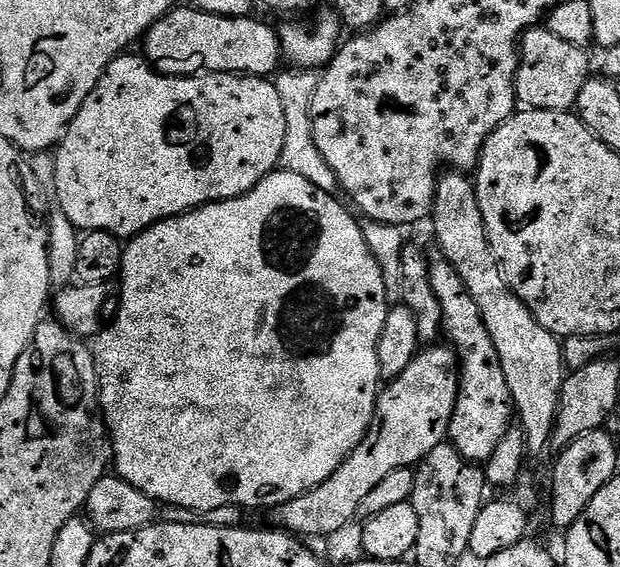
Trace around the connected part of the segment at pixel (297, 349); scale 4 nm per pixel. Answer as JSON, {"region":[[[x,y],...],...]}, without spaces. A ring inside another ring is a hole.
{"region":[[[278,169],[272,171],[263,181],[259,181],[259,185],[251,188],[246,195],[240,195],[234,199],[224,199],[218,203],[205,203],[201,207],[193,208],[192,211],[185,211],[181,215],[172,215],[169,219],[151,225],[146,231],[140,231],[139,234],[133,236],[124,244],[124,248],[125,252],[123,253],[119,276],[121,304],[117,307],[117,316],[114,317],[113,324],[110,327],[108,324],[104,329],[97,332],[91,343],[99,384],[101,413],[105,425],[109,429],[109,441],[113,444],[111,463],[116,474],[120,475],[123,481],[135,485],[135,489],[139,489],[139,493],[147,493],[147,497],[151,497],[158,504],[186,507],[192,511],[202,512],[220,509],[224,506],[233,506],[240,509],[247,509],[247,507],[276,509],[287,501],[323,485],[323,481],[327,481],[331,477],[331,473],[335,473],[335,469],[339,469],[339,465],[343,465],[346,457],[357,448],[359,441],[363,441],[363,437],[373,420],[373,414],[377,408],[379,388],[383,383],[381,370],[379,369],[377,346],[379,345],[379,333],[383,333],[383,321],[387,321],[387,313],[391,305],[387,301],[387,293],[383,285],[383,273],[379,273],[379,265],[375,265],[375,257],[371,257],[371,249],[367,249],[367,241],[363,241],[358,216],[337,195],[328,195],[323,193],[323,189],[315,189],[315,185],[311,185],[311,181],[307,181],[304,177],[299,177],[299,173]]]}

